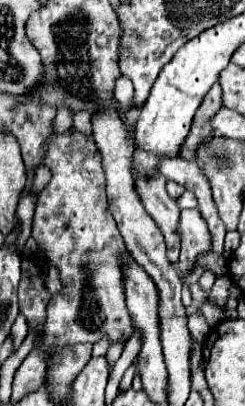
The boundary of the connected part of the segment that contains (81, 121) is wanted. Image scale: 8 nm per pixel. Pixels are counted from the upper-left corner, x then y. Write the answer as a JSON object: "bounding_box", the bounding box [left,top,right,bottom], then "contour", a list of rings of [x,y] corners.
{"bounding_box":[74,111,92,135],"contour":[[[78,111],[74,115],[74,127],[80,131],[88,131],[88,135],[92,135],[92,123],[90,123],[90,113],[86,111]]]}

